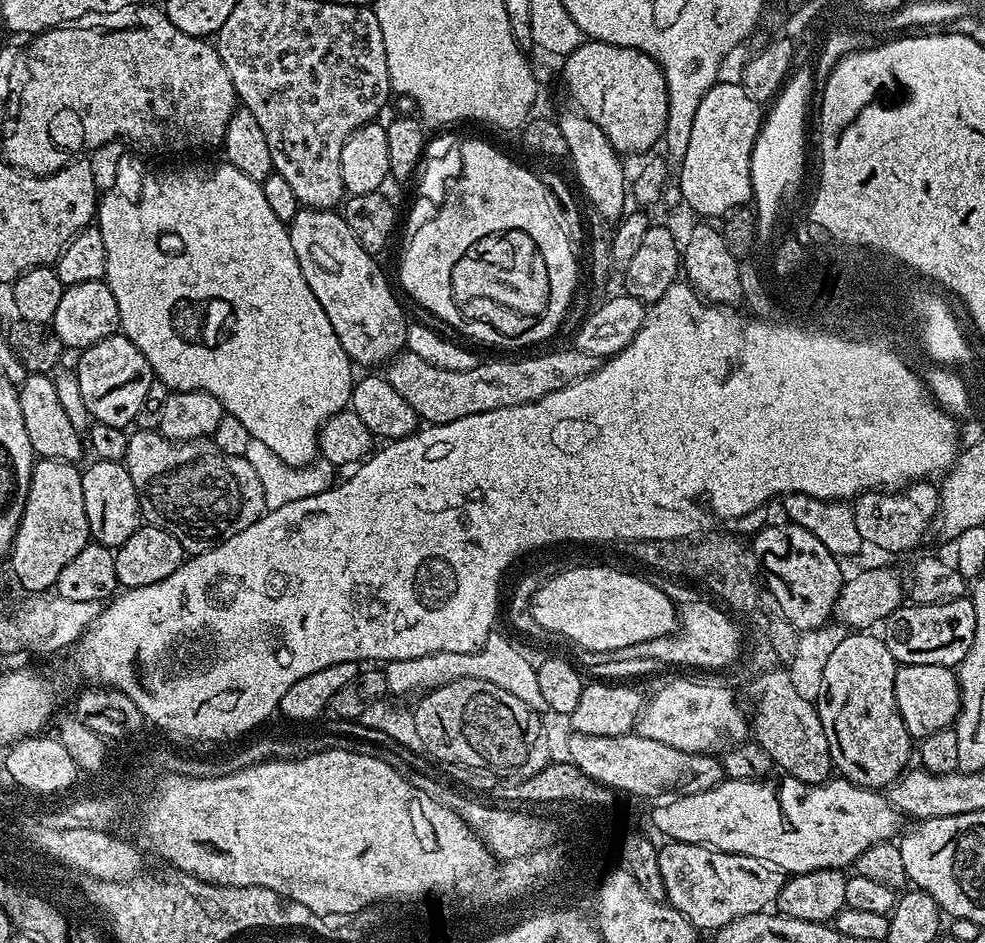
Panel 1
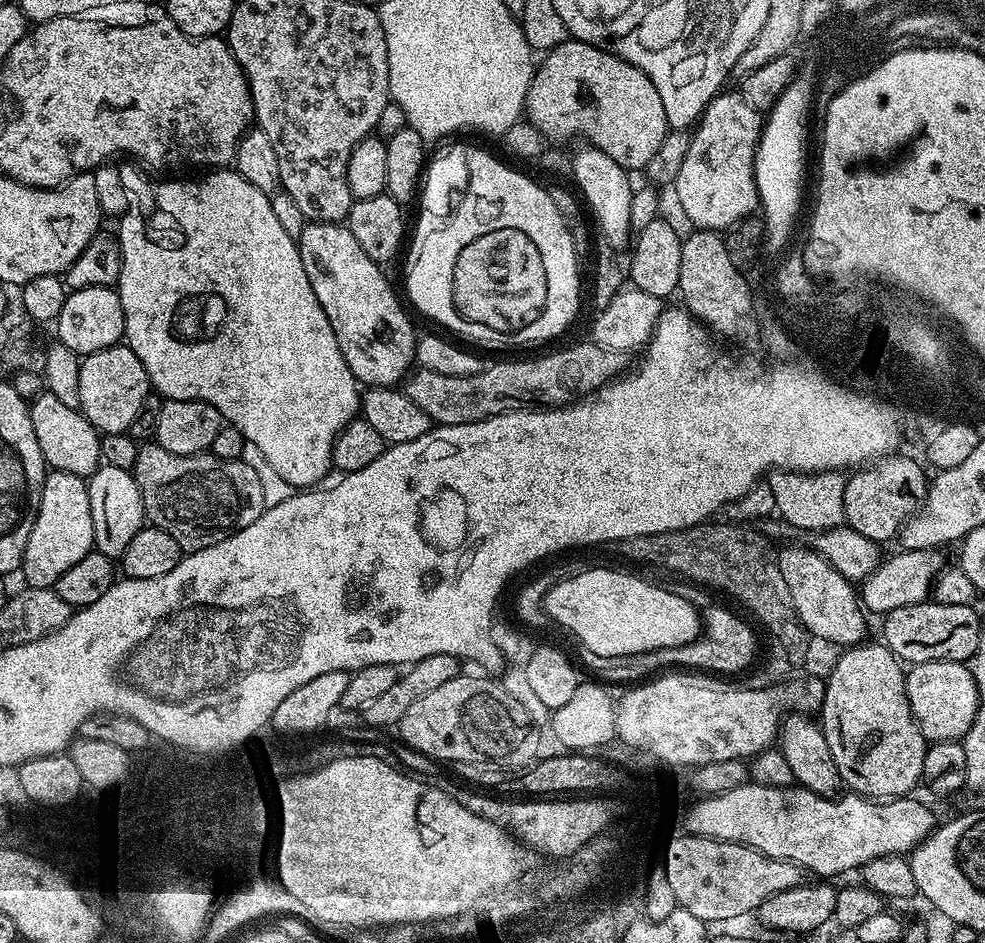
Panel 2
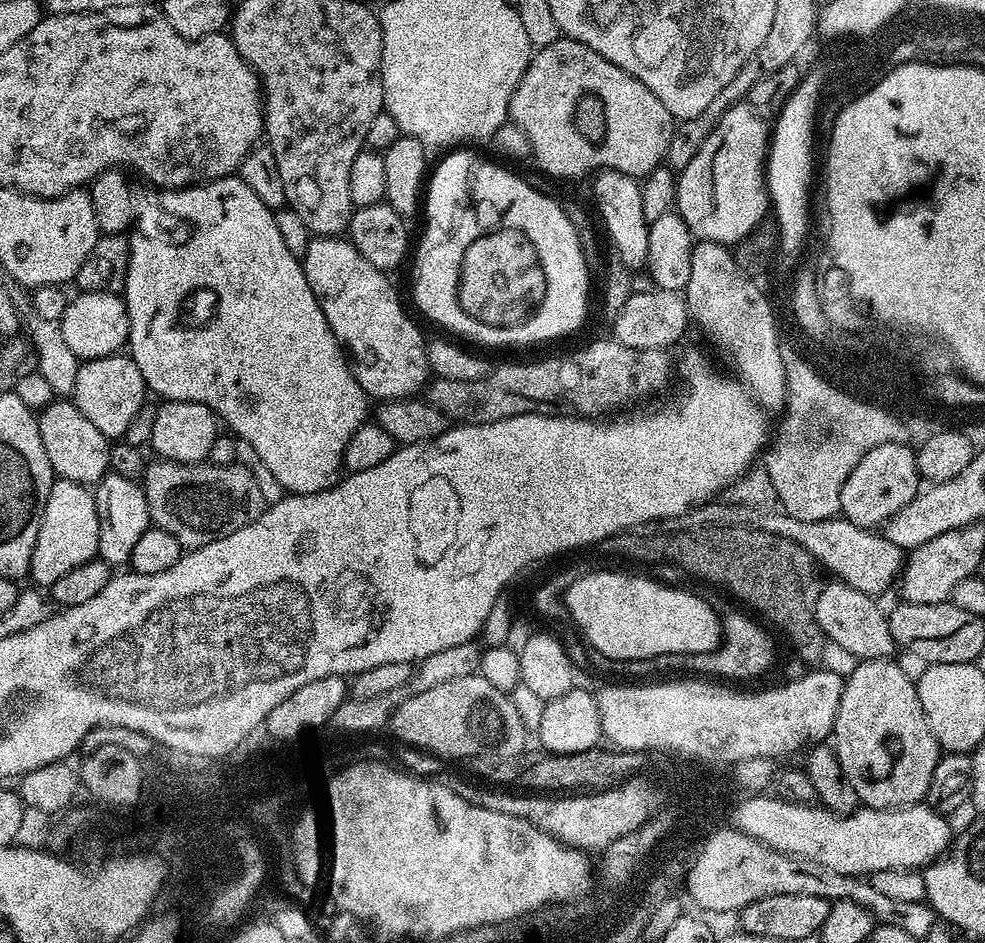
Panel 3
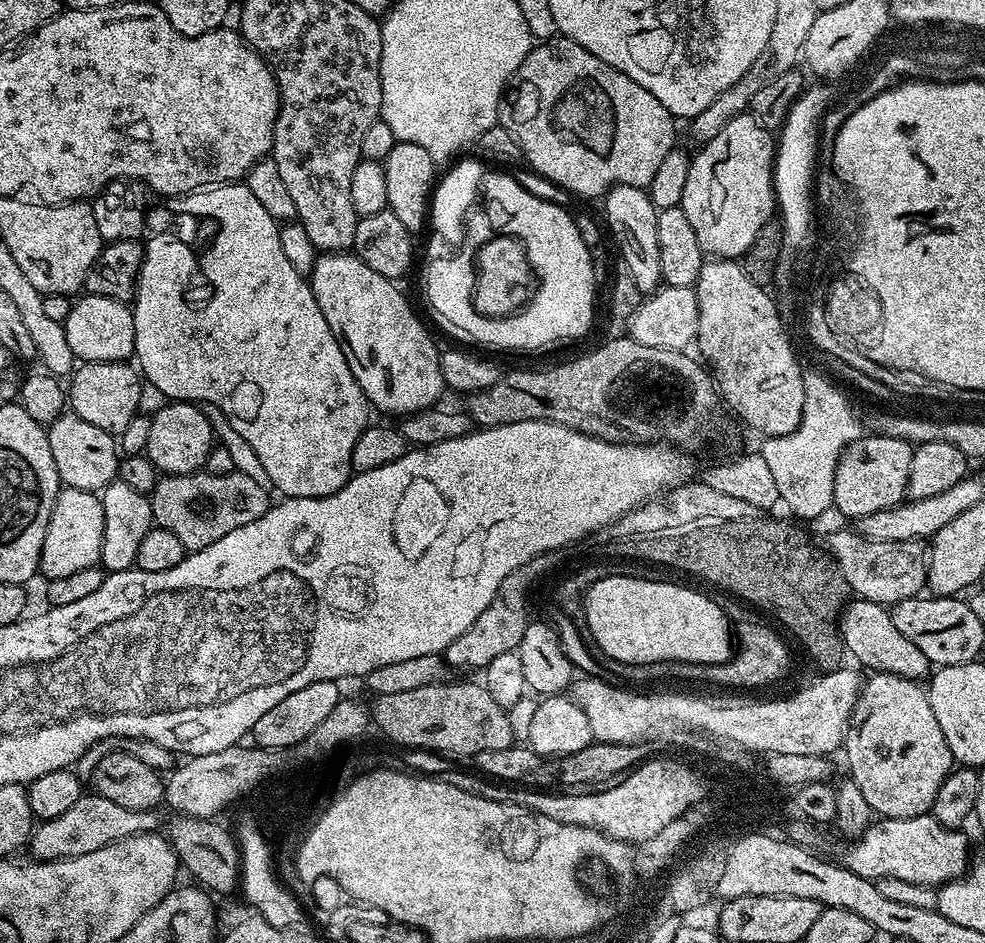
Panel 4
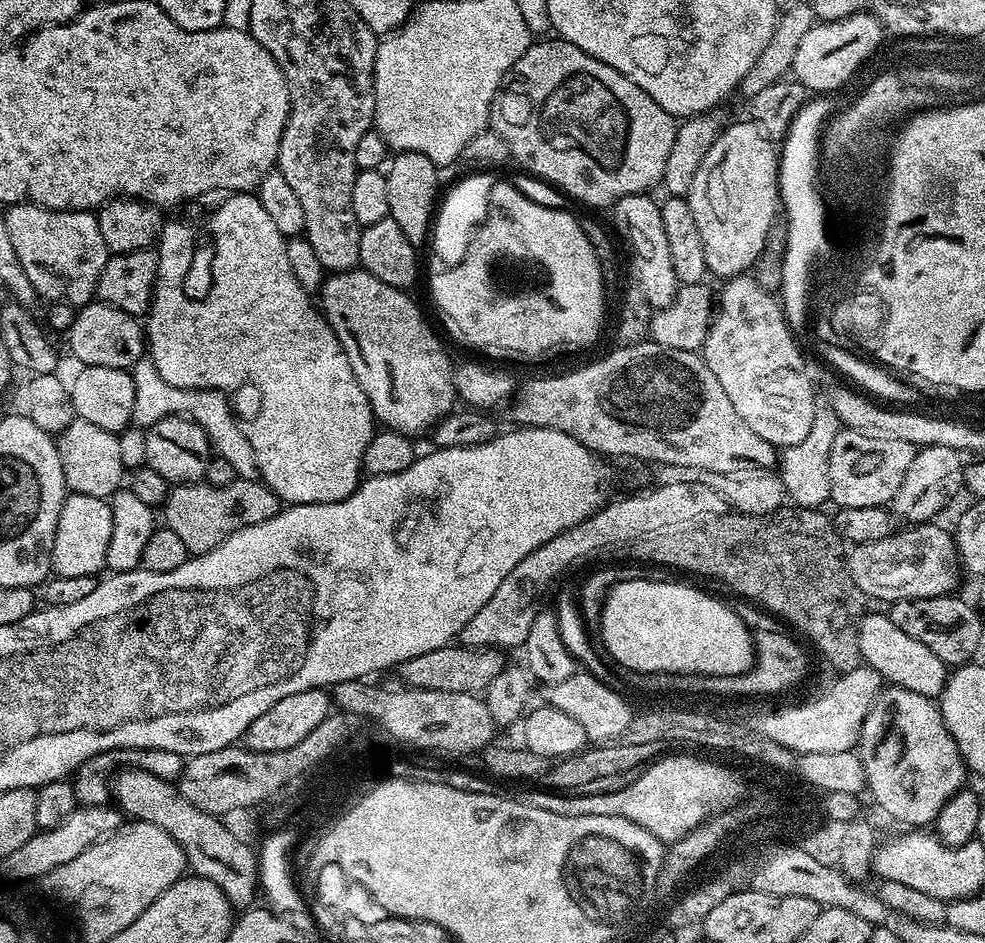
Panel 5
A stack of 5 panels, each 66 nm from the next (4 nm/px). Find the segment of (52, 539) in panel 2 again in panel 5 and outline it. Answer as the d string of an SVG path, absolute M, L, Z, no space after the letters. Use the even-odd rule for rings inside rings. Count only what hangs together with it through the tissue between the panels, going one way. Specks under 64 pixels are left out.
M77 492L65 496L62 514L58 518L58 530L54 534L52 572L66 578L103 573L106 568L106 546L110 546L110 530L114 530L114 518L108 500L90 498Z

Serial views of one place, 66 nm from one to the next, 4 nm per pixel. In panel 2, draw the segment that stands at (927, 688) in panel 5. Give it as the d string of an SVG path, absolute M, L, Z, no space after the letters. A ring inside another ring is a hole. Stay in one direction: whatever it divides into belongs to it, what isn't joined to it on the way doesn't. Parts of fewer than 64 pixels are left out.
M792 546L781 547L784 549L780 552L778 576L785 589L792 588L792 596L790 592L792 611L795 612L797 620L800 621L807 635L825 639L839 646L855 646L861 643L867 637L864 635L868 632L868 624L864 621L866 612L860 603L860 597L853 581L847 580L842 574L838 574L838 570L834 570L834 566L830 566L830 562L826 562L826 558L822 558L811 546L804 546L804 548L788 547Z

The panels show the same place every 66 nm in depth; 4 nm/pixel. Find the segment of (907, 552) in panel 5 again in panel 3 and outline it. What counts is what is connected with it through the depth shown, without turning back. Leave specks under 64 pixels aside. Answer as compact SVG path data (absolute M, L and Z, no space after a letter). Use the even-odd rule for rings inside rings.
M755 507L752 512L744 512L744 516L752 516L751 528L754 530L778 534L778 538L790 538L790 542L802 546L802 550L806 550L819 567L821 564L826 571L833 572L831 575L835 579L873 598L879 597L879 592L886 591L891 584L893 587L904 566L905 549L894 546L894 542L887 540L879 531L859 528L843 518L802 522L802 518L794 518L771 507Z

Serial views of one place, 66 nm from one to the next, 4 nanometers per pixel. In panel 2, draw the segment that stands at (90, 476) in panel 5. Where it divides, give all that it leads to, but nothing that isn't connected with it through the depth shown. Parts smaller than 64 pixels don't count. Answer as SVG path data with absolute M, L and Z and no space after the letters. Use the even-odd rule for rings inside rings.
M44 390L30 400L28 413L30 422L34 422L34 438L38 438L38 450L42 450L42 458L49 469L85 478L95 474L102 463L101 433L96 431L79 408L65 406L59 398L54 398L54 394Z

